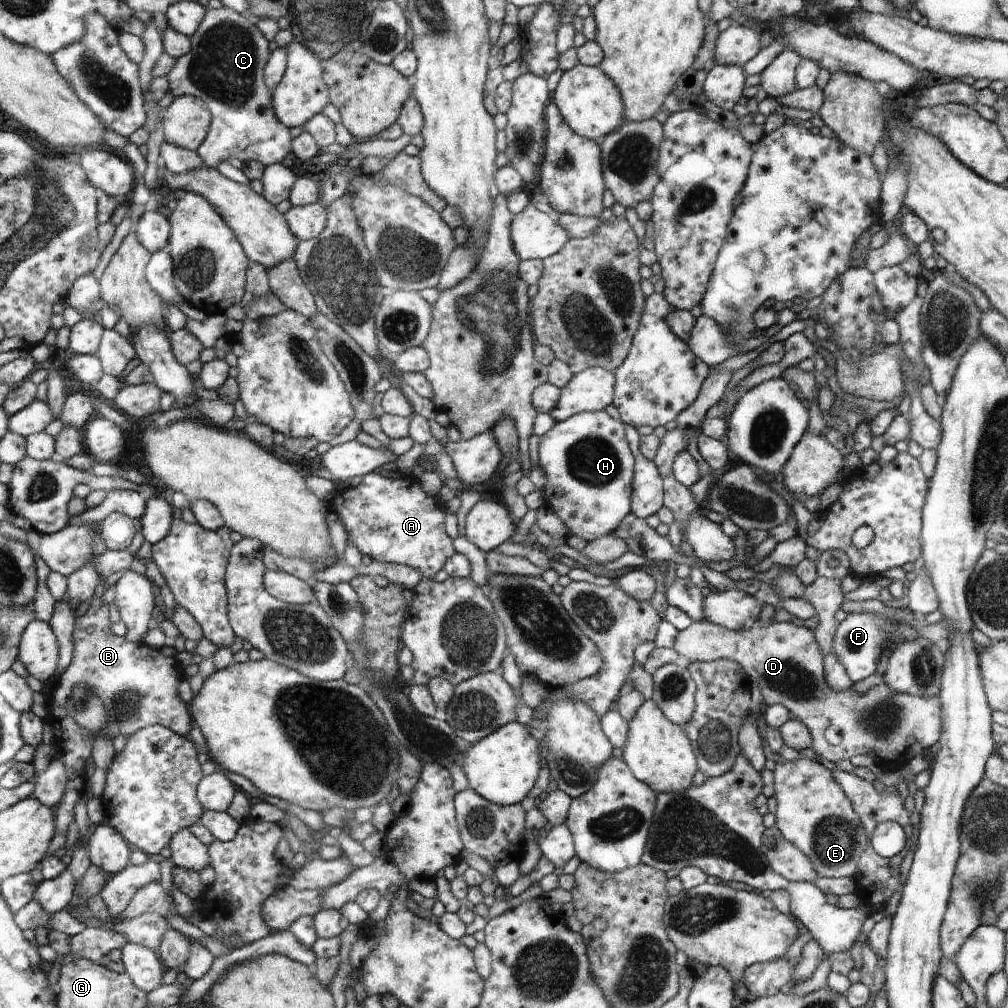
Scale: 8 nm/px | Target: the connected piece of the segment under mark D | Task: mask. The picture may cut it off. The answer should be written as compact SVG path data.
M702 619L678 633L673 649L688 662L716 659L738 662L760 688L766 705L784 705L792 718L807 725L814 741L812 748L820 759L826 758L836 762L850 760L857 754L867 754L878 762L890 762L900 756L914 760L916 754L928 751L943 734L943 720L940 720L943 712L940 712L941 700L938 698L916 698L914 695L897 693L884 682L864 694L856 692L854 686L845 691L833 689L824 674L824 655L818 648L813 631L807 627L796 626L792 622L770 623L764 627L754 624L752 628L735 631Z

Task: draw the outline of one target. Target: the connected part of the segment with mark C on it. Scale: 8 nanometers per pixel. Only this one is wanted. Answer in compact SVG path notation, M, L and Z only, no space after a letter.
M228 7L208 9L198 30L191 36L191 50L175 59L174 66L164 77L169 82L172 96L192 95L201 98L211 111L210 133L202 146L197 148L204 166L218 168L220 162L238 158L242 162L258 160L264 166L282 163L291 150L293 141L290 129L282 124L272 106L272 89L266 83L267 60L271 56L269 42L258 30L254 19Z

